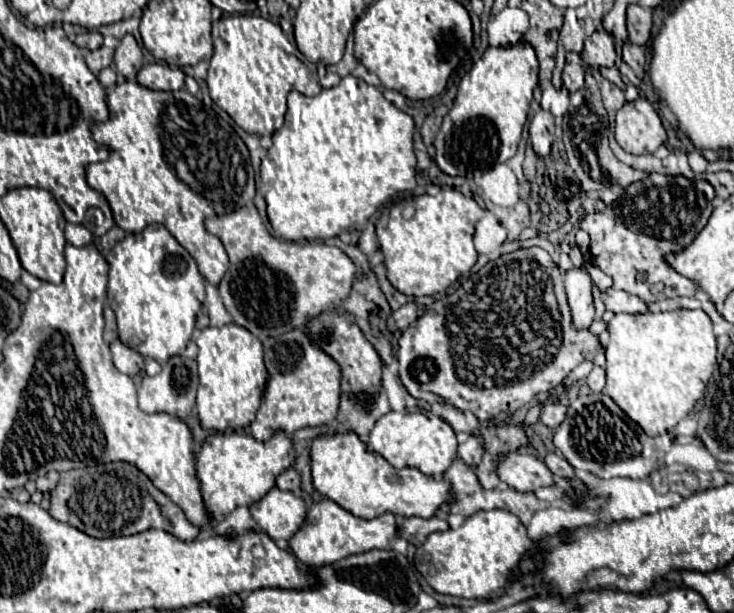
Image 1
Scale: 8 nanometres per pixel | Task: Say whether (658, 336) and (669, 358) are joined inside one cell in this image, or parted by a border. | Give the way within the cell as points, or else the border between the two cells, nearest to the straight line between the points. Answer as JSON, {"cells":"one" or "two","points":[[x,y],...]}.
{"cells":"one","points":[[665,345]]}

